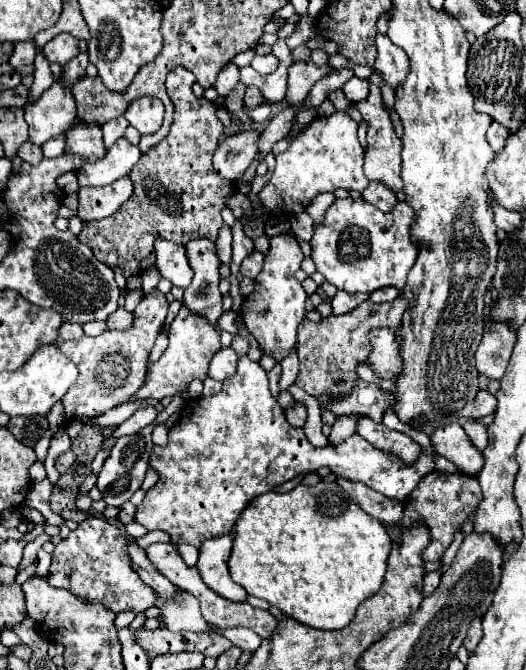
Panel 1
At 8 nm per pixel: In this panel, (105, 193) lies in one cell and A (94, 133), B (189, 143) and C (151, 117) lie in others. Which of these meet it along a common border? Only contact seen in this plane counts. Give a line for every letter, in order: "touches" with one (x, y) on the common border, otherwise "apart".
A: apart
B: touches (119, 208)
C: apart

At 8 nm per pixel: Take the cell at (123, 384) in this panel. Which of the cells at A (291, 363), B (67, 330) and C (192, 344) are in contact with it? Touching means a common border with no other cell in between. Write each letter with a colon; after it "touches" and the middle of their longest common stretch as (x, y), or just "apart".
A: apart
B: touches (70, 339)
C: touches (142, 383)

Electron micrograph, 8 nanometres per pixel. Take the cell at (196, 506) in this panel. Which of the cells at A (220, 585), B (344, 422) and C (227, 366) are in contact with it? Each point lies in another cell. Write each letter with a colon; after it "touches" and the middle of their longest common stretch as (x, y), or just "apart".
A: touches (214, 536)
B: touches (343, 440)
C: touches (234, 371)

